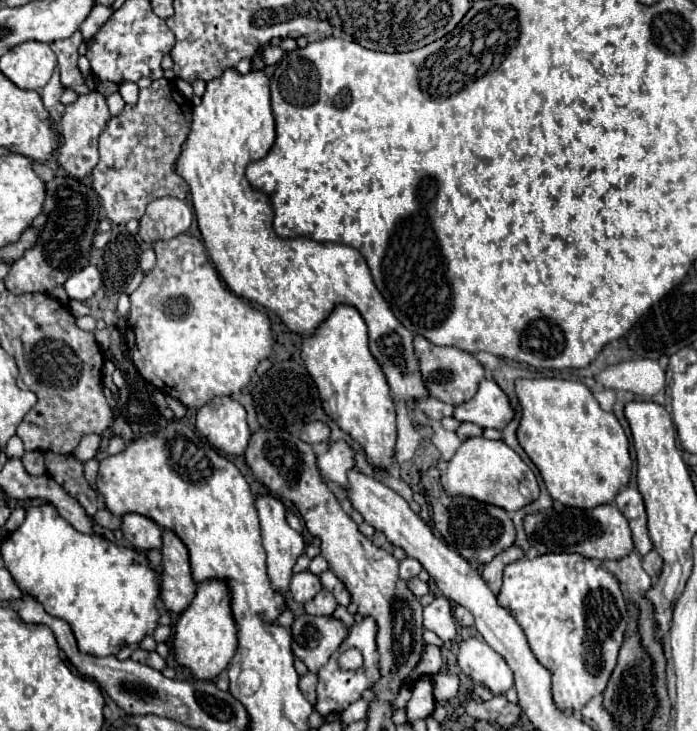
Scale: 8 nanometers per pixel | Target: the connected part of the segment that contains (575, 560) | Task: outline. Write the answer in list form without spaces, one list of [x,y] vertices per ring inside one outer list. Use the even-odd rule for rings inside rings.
[[[545,553],[545,555],[539,555],[535,559],[519,559],[519,561],[513,561],[505,567],[505,573],[503,573],[503,587],[499,591],[499,603],[503,607],[507,607],[513,617],[517,619],[519,627],[523,629],[529,645],[531,645],[531,651],[535,653],[535,657],[539,659],[541,665],[545,665],[551,675],[553,675],[553,701],[555,705],[561,709],[561,711],[579,711],[591,697],[595,697],[595,693],[603,693],[605,687],[607,687],[607,681],[617,665],[617,655],[619,655],[619,649],[621,649],[621,643],[623,643],[623,635],[625,635],[625,627],[627,627],[627,605],[625,605],[625,599],[623,599],[623,593],[621,593],[621,587],[619,587],[619,581],[615,579],[613,573],[609,573],[607,569],[603,569],[601,565],[597,565],[595,561],[583,557],[583,555],[577,555],[577,553]]]

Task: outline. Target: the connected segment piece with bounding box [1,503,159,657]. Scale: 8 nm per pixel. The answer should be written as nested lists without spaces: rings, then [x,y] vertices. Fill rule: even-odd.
[[[39,503],[27,509],[25,521],[5,537],[1,555],[7,571],[17,587],[35,597],[49,615],[61,617],[71,625],[79,651],[95,657],[117,653],[123,645],[139,645],[145,635],[151,635],[159,617],[159,573],[149,569],[149,563],[141,551],[129,547],[117,547],[101,535],[85,535],[75,531],[51,503]]]

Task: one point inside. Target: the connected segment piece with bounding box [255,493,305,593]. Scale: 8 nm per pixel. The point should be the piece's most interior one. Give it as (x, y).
(283, 545)

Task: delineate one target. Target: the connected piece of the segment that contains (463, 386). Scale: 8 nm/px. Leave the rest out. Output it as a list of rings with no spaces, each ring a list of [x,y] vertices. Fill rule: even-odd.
[[[415,337],[415,351],[419,353],[419,361],[421,361],[421,373],[423,373],[423,381],[431,393],[431,397],[445,401],[445,403],[467,403],[475,397],[479,381],[485,377],[485,369],[483,365],[467,351],[461,351],[457,347],[439,347],[429,343],[425,337]]]

